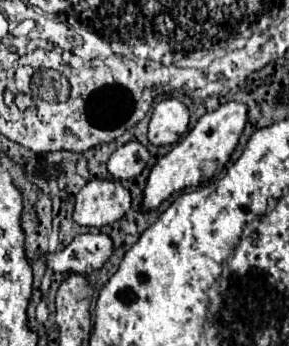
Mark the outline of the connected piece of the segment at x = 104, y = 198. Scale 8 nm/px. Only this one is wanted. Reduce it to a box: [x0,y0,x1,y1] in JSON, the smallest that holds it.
[73,180,131,228]

